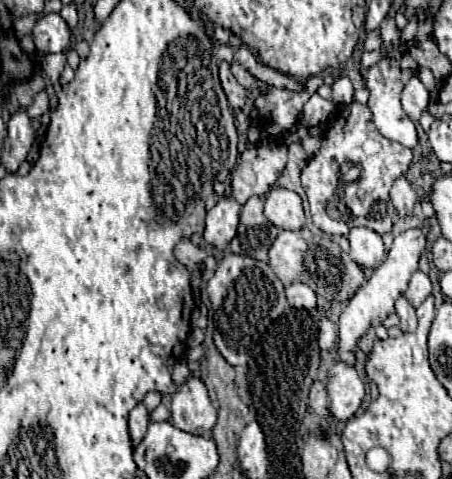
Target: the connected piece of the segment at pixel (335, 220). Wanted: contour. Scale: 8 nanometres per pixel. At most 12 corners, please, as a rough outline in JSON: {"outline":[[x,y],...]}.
{"outline":[[338,108],[302,170],[314,224],[390,232],[412,150]]}

